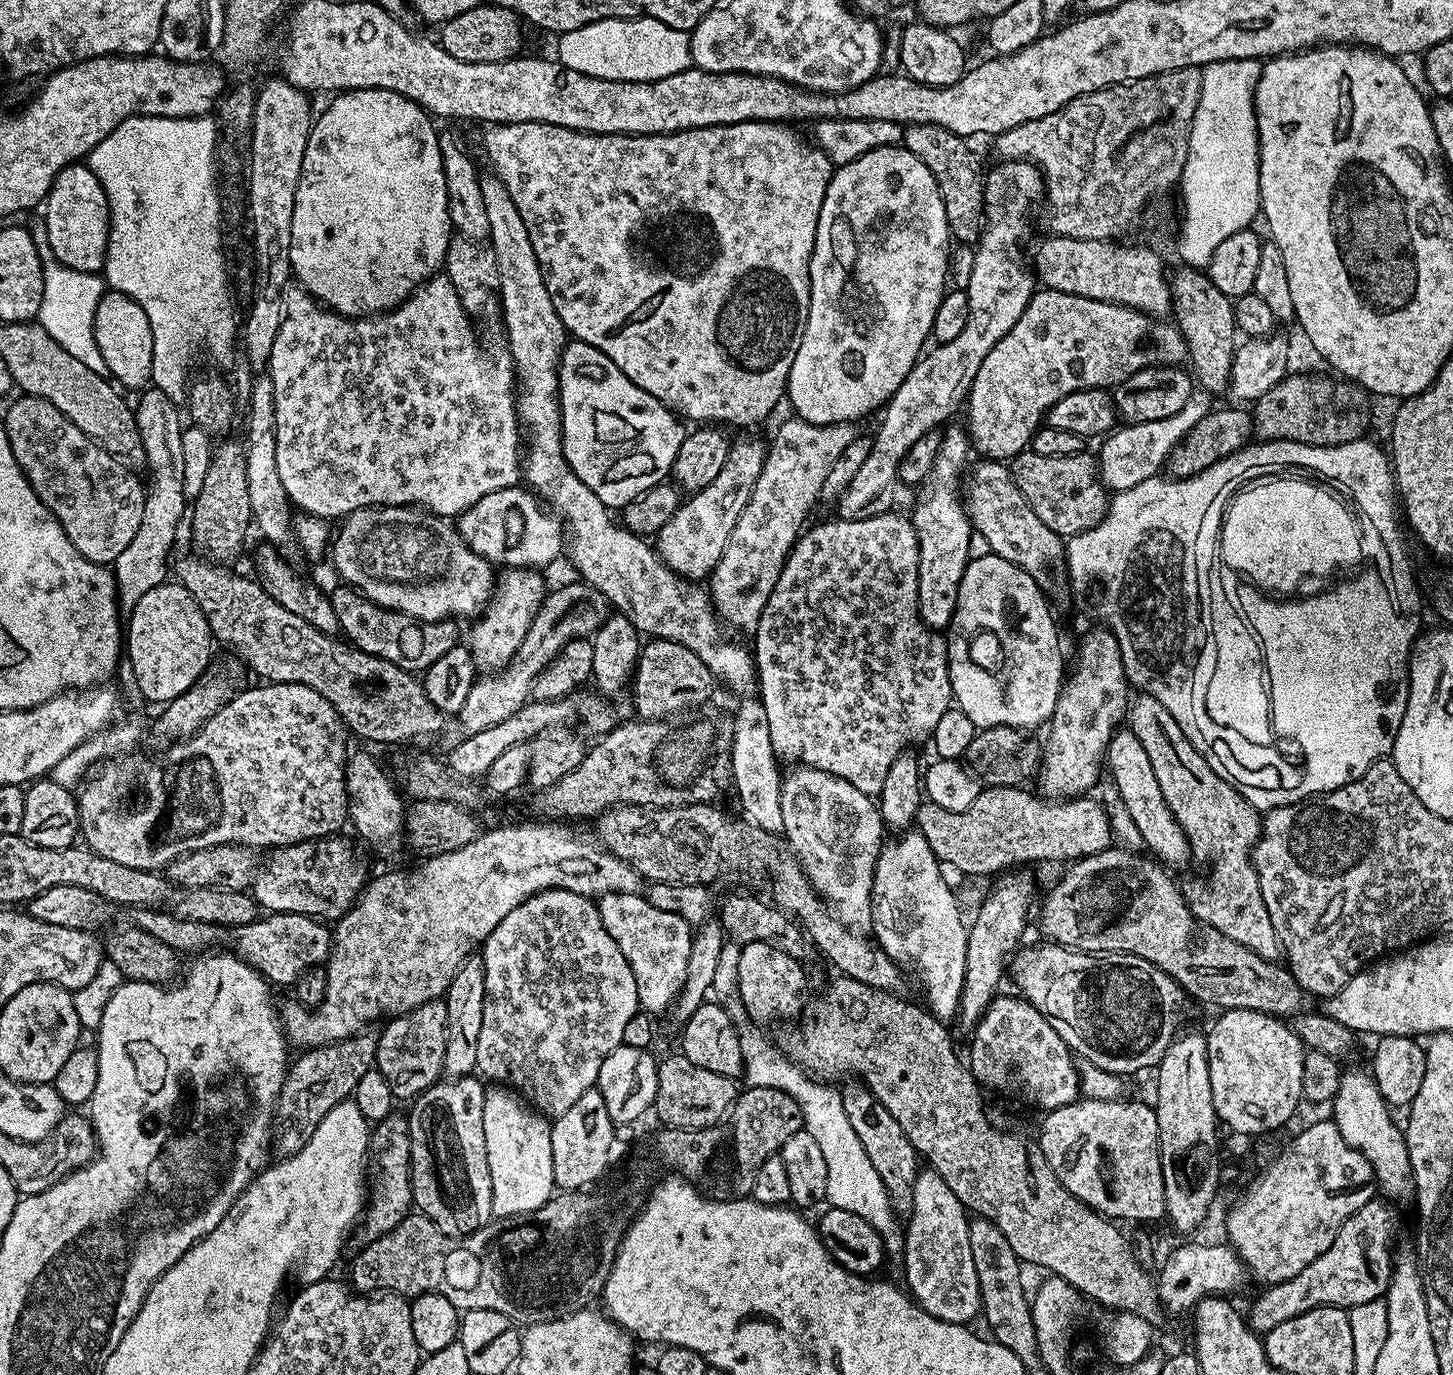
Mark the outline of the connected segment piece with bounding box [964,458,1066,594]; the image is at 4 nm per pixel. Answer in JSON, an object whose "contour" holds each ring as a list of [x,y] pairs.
{"contour":[[[987,458],[977,461],[967,473],[964,500],[973,532],[986,538],[991,555],[1006,558],[1008,564],[1018,566],[1023,572],[1030,574],[1041,593],[1051,593],[1051,588],[1059,586],[1060,576],[1062,580],[1062,569],[1066,564],[1065,541],[1054,534],[1054,530],[1050,530],[1050,526],[1046,526],[1046,522],[1042,522],[1042,518],[1034,514],[1034,510],[1030,510],[1030,502],[1022,498],[1022,490],[1018,490],[1012,469],[1007,463]]]}

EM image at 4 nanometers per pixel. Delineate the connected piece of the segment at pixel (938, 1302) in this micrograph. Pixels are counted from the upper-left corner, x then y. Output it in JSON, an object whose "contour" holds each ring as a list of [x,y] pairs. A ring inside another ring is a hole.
{"contour":[[[921,1167],[916,1174],[912,1191],[912,1213],[906,1217],[908,1232],[902,1236],[902,1261],[904,1260],[904,1280],[913,1300],[934,1318],[951,1324],[971,1325],[972,1319],[981,1315],[980,1291],[978,1290],[978,1270],[974,1270],[974,1254],[970,1251],[970,1213],[964,1203],[942,1182],[942,1178],[932,1168]]]}

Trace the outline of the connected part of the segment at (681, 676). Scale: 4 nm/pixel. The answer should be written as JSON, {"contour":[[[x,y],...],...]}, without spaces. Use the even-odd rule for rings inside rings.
{"contour":[[[652,638],[641,647],[640,659],[636,662],[634,671],[634,679],[630,684],[630,692],[632,688],[632,704],[636,707],[635,715],[641,720],[667,720],[675,717],[683,708],[688,708],[691,704],[700,704],[711,701],[714,691],[714,677],[712,671],[702,662],[702,658],[698,658],[698,654],[694,654],[694,650],[686,650],[686,646],[682,646],[678,642],[670,642],[669,640],[661,640]]]}

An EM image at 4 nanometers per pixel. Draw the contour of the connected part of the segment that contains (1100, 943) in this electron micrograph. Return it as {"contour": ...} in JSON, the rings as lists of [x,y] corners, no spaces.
{"contour":[[[1113,846],[1075,861],[1069,867],[1072,869],[1057,882],[1040,912],[1040,928],[1048,935],[1045,937],[1078,952],[1129,952],[1138,958],[1146,958],[1146,962],[1168,973],[1187,995],[1189,992],[1194,999],[1204,1004],[1217,1004],[1220,1010],[1241,1008],[1265,1012],[1267,1016],[1277,1018],[1295,1018],[1305,1011],[1306,993],[1298,986],[1287,967],[1263,960],[1249,948],[1222,935],[1216,928],[1207,929],[1207,940],[1200,933],[1201,925],[1192,915],[1185,893],[1183,896],[1176,889],[1175,882],[1163,872],[1165,869],[1147,855],[1136,856],[1140,855],[1135,851]]]}

